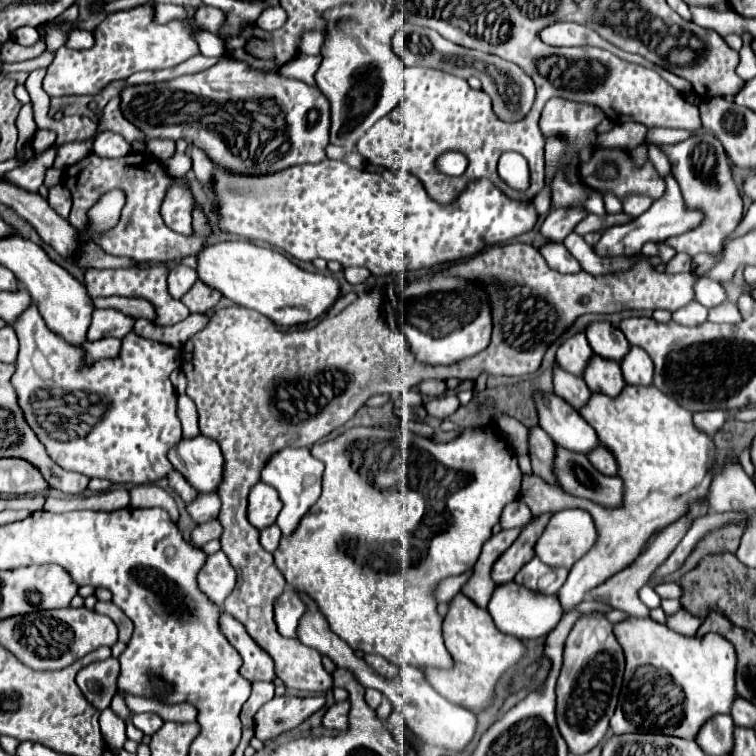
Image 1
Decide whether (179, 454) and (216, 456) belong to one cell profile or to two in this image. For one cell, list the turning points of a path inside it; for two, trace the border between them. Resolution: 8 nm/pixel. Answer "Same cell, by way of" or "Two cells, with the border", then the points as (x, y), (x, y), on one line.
Same cell, by way of (188, 446)

